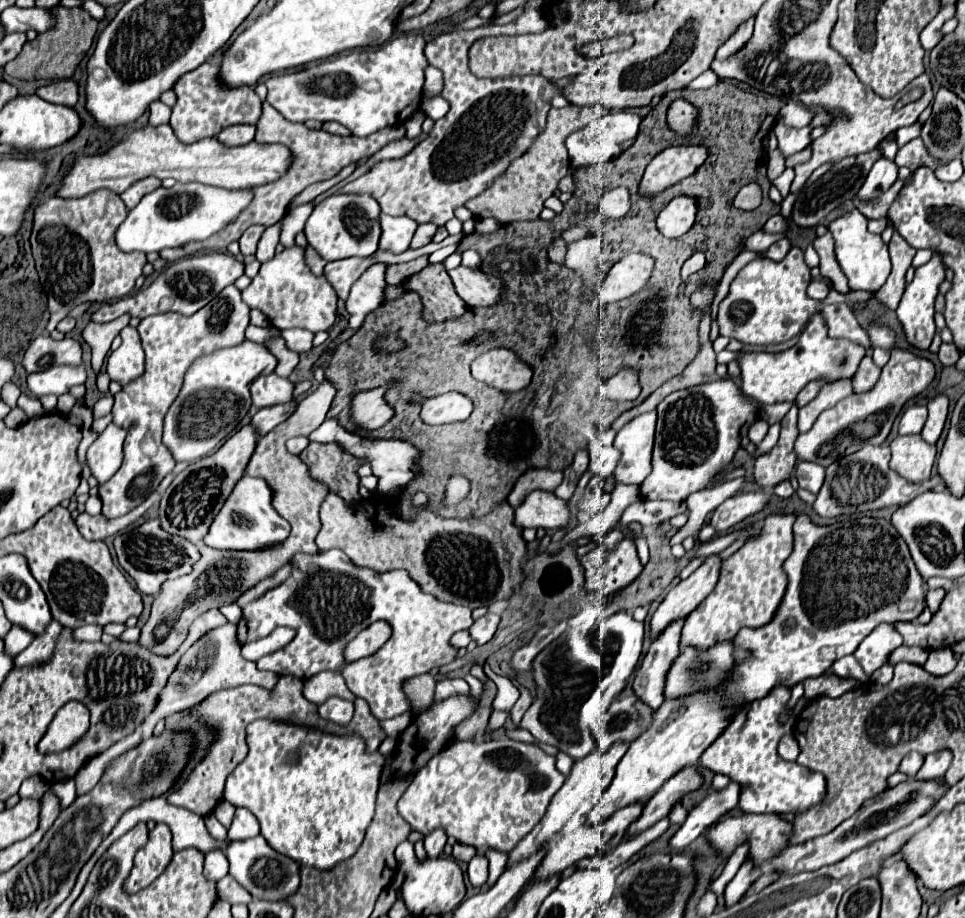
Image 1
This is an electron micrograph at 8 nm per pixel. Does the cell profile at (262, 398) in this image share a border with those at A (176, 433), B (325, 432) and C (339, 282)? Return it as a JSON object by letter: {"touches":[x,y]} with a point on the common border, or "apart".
{"A":{"touches":[261,375]},"B":"apart","C":"apart"}

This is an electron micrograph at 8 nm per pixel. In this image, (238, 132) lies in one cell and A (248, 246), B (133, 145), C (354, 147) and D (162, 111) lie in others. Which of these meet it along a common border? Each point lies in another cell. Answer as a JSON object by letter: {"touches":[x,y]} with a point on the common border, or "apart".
{"A":"apart","B":{"touches":[232,146]},"C":{"touches":[255,132]},"D":"apart"}

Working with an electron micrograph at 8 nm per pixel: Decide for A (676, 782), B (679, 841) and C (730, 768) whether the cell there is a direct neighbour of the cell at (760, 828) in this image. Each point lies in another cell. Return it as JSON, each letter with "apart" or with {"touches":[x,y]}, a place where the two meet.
{"A":"apart","B":{"touches":[715,822]},"C":{"touches":[761,813]}}

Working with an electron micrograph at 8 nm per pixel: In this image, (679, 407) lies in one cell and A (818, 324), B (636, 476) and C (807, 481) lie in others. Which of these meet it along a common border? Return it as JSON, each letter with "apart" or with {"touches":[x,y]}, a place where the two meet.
{"A":{"touches":[747,396]},"B":{"touches":[651,454]},"C":"apart"}

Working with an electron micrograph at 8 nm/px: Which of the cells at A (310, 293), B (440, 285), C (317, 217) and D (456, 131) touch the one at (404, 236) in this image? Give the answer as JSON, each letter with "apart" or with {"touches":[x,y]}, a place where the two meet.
{"A":"apart","B":"apart","C":{"touches":[380,231]},"D":{"touches":[401,215]}}

